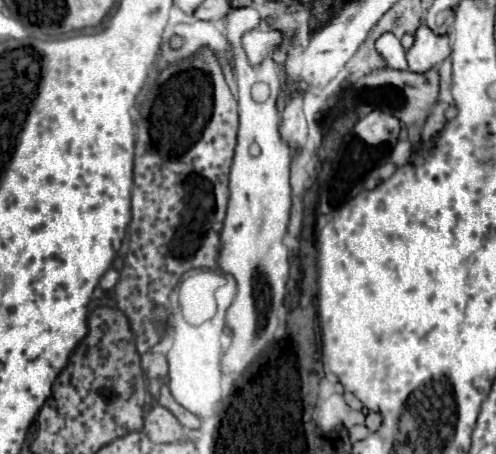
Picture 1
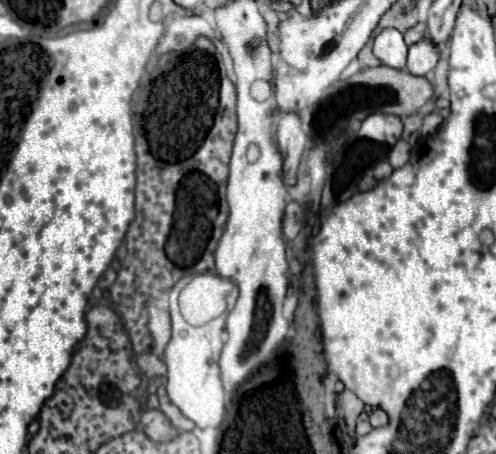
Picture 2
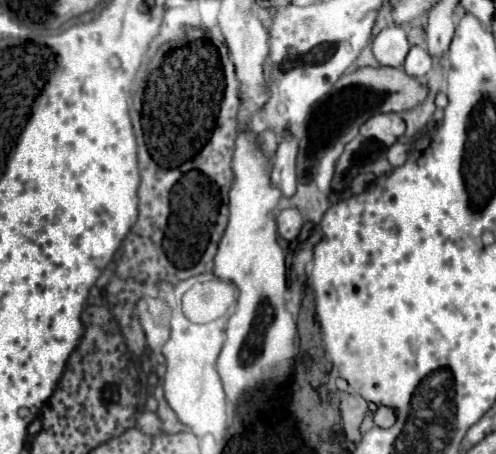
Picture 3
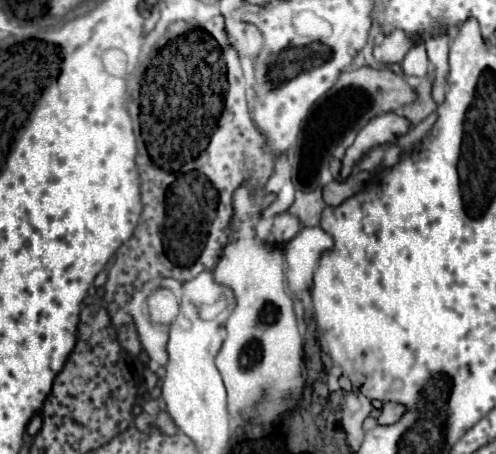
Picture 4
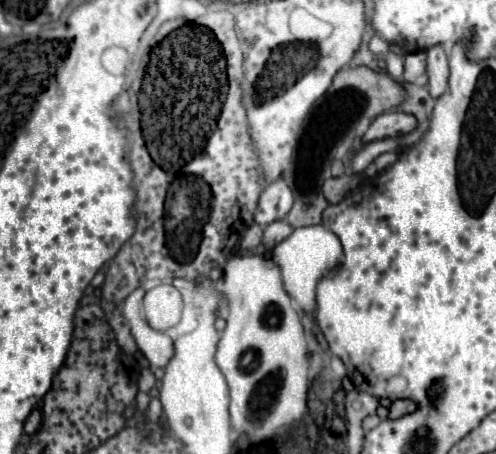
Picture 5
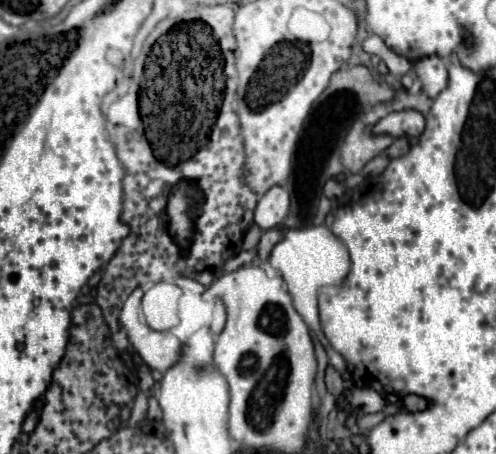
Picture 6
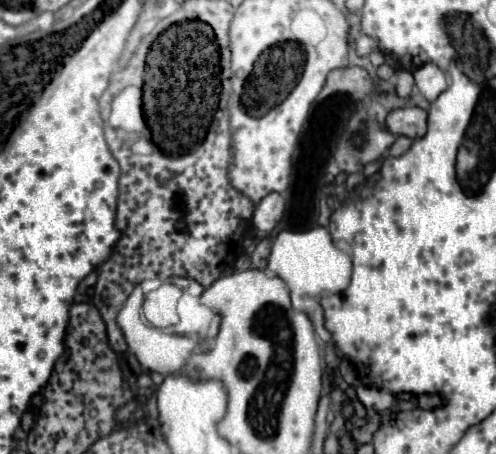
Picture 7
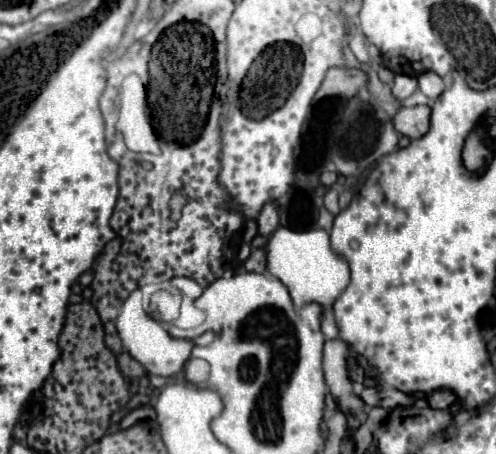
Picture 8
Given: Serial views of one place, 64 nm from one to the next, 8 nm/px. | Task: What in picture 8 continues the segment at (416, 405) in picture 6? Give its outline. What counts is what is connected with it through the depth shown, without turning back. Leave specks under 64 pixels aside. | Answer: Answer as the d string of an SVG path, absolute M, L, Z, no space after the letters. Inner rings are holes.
M436 390L428 394L428 404L432 408L448 408L456 400L456 394L452 390Z

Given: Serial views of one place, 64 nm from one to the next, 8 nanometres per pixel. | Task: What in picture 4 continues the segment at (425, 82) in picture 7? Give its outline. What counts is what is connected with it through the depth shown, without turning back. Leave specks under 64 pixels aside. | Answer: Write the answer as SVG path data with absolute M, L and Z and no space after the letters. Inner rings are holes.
M436 36L432 40L426 40L426 52L430 58L430 64L434 68L434 86L432 86L432 98L440 104L444 100L444 84L448 74L448 36Z

